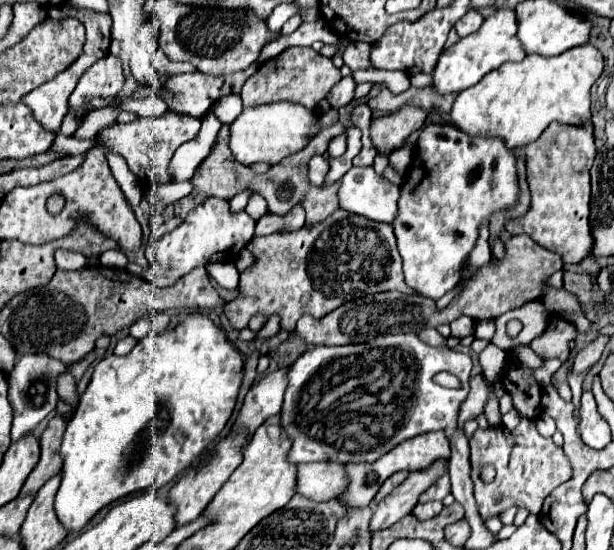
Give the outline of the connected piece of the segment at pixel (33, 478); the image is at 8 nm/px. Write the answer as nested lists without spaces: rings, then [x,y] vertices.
[[[53,417],[47,425],[47,429],[41,435],[41,457],[39,463],[35,465],[35,469],[31,471],[31,475],[27,477],[19,497],[27,497],[27,495],[35,495],[53,475],[57,475],[61,471],[61,459],[59,459],[59,443],[63,439],[67,427],[67,419],[63,417]]]

